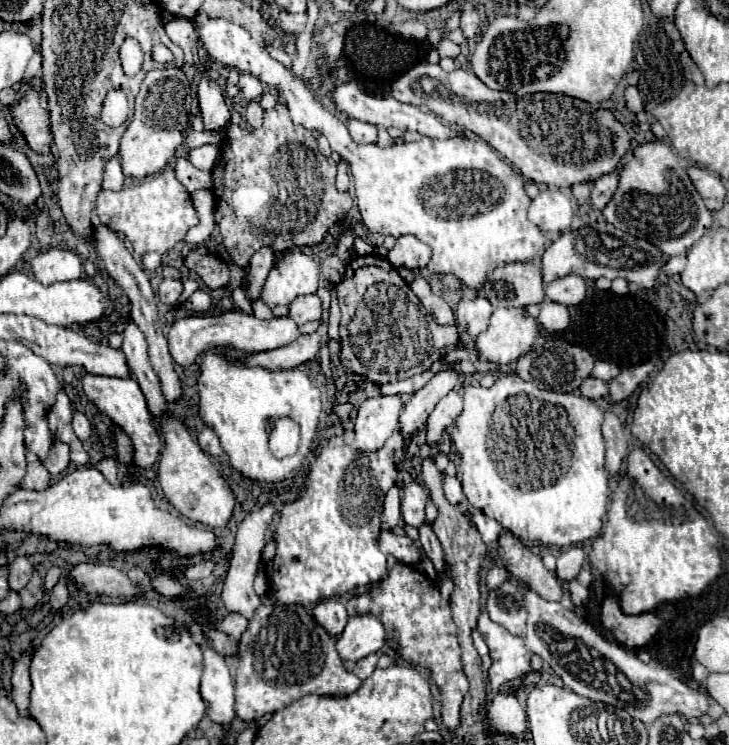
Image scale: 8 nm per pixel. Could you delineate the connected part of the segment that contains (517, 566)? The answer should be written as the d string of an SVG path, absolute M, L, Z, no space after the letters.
M501 531L499 535L499 559L503 563L503 567L515 575L517 579L521 579L527 587L533 587L533 591L537 591L543 599L547 601L561 601L565 591L559 585L555 573L551 573L539 555L531 553L513 533L509 531Z

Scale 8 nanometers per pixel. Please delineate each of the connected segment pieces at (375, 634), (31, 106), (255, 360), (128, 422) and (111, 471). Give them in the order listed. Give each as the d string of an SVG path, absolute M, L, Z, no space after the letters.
M375 615L351 617L343 633L337 637L337 653L343 661L359 661L377 653L385 645L385 629Z
M27 91L27 95L9 109L13 111L15 125L23 131L31 149L37 153L49 153L53 139L49 135L49 115L45 111L45 99L41 99L35 91Z
M323 323L315 333L301 335L285 347L277 347L277 349L271 349L271 351L261 351L261 353L247 355L245 359L241 359L241 365L245 365L245 367L259 367L261 365L269 371L293 369L293 367L297 367L305 361L315 359L315 355L319 351L319 345L323 341L329 341L327 323Z
M85 375L83 377L83 389L87 393L87 397L103 411L111 417L113 423L117 423L133 441L133 449L135 449L135 455L133 455L133 463L141 469L151 469L153 463L157 461L157 455L163 447L163 441L159 437L159 431L153 423L153 415L147 407L147 401L145 401L145 395L139 387L139 383L133 379L133 377L127 377L127 379L117 379L117 377L101 377L101 375Z
M105 457L105 459L101 459L101 461L97 463L97 469L105 475L105 479L109 479L109 483L113 483L113 485L121 485L117 467L119 467L117 461L115 461L115 459L109 459L109 457Z

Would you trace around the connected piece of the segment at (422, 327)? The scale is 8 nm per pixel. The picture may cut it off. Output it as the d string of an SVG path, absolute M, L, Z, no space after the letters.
M377 253L353 257L337 293L341 307L339 359L349 373L361 375L373 385L385 385L431 369L427 317L417 303L409 301L409 285L385 257Z

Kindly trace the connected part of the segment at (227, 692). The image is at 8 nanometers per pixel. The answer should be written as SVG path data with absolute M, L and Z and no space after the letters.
M207 639L201 643L201 647L203 647L203 665L205 665L201 679L201 695L209 705L207 717L227 727L235 717L233 681L225 659L209 647Z

